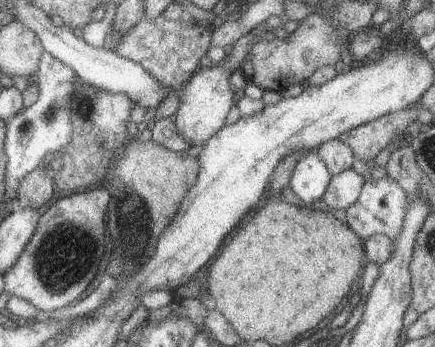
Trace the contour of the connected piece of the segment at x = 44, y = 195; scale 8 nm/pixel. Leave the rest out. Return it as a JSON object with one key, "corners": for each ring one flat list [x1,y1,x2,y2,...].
{"corners":[[42,166,36,167,20,180,17,187,16,207,38,209,52,197,55,190,52,173,42,169]]}

